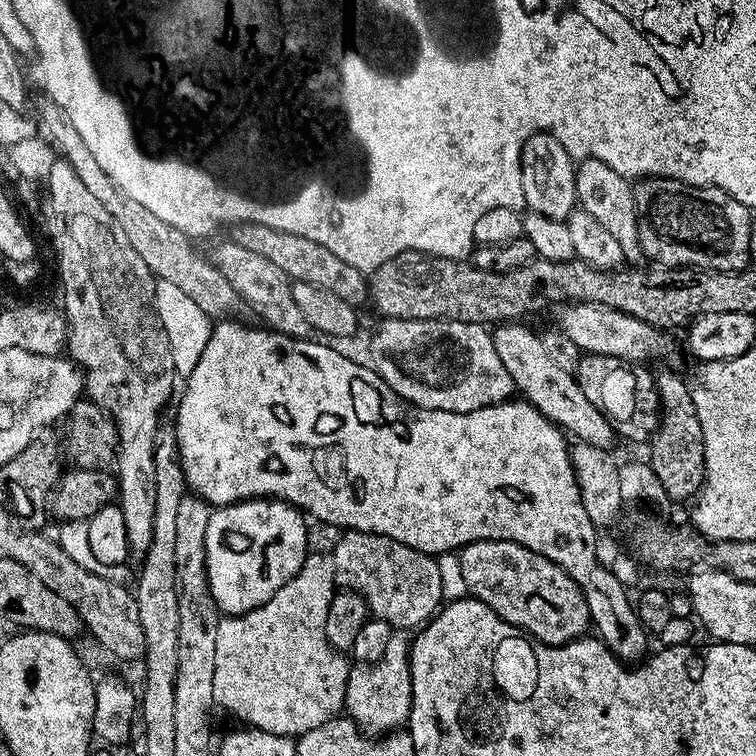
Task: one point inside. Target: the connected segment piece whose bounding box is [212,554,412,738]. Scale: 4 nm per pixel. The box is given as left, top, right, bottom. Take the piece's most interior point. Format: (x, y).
(273, 669)

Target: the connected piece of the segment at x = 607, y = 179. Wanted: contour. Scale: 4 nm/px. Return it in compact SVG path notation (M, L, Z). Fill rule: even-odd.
M583 159L576 164L576 203L586 214L591 214L594 222L598 222L622 246L622 254L629 265L641 263L642 253L638 238L638 214L632 193L633 185L629 177L610 170L604 162Z

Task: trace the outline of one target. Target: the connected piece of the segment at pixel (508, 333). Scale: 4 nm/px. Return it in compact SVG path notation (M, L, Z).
M504 322L500 329L492 332L494 350L498 350L498 358L502 358L510 378L514 378L516 392L523 399L543 414L556 427L567 435L574 436L579 443L598 447L607 451L614 440L616 433L605 415L600 413L587 399L586 394L576 384L573 374L566 373L552 363L542 346L540 336L524 325L524 322Z

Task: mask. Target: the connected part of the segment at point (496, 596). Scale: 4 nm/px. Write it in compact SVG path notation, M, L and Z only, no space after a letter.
M476 540L459 549L458 555L468 596L490 606L494 614L532 639L559 646L579 640L587 628L589 631L590 606L586 606L578 582L550 558L513 540Z

